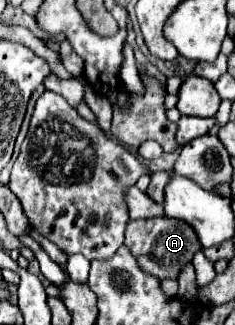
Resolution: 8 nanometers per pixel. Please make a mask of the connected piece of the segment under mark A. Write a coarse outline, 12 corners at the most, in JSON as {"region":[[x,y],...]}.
{"region":[[178,219],[130,221],[126,247],[142,271],[178,279],[202,249]]}

